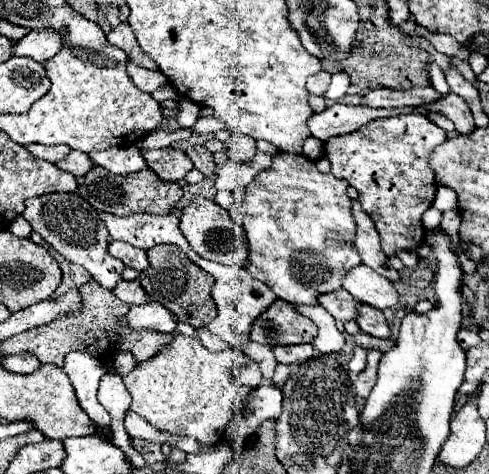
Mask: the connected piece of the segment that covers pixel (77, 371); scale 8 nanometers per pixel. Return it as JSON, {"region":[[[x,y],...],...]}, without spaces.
{"region":[[[73,351],[67,354],[63,370],[69,376],[81,408],[97,426],[109,426],[111,417],[100,405],[97,392],[101,377],[107,372],[105,363],[88,353]]]}

